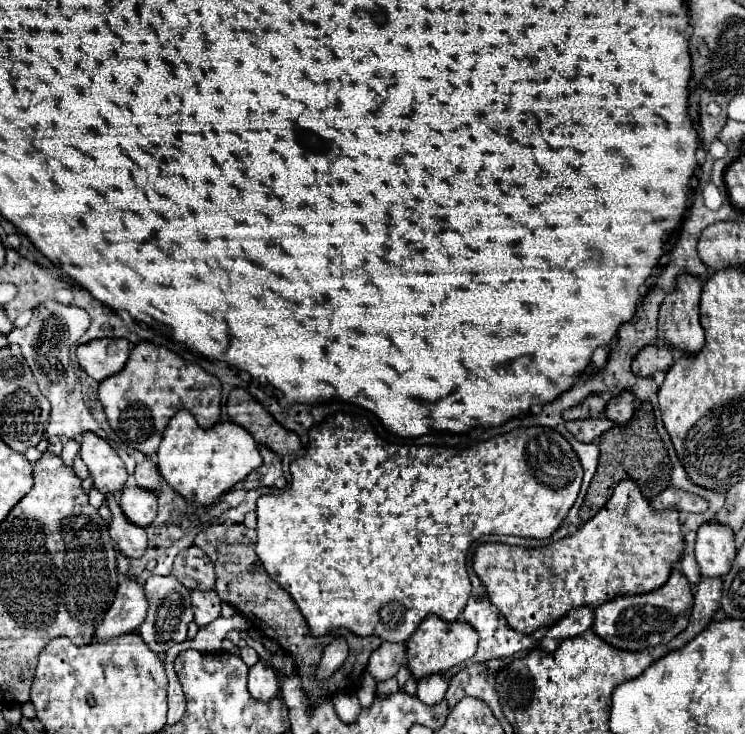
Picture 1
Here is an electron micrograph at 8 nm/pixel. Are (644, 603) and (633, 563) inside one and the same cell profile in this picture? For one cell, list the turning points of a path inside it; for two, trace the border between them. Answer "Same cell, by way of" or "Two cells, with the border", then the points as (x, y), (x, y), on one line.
Two cells, with the border (594, 609), (613, 600), (615, 597), (647, 594), (648, 592), (658, 590), (658, 588), (666, 584), (673, 570)

